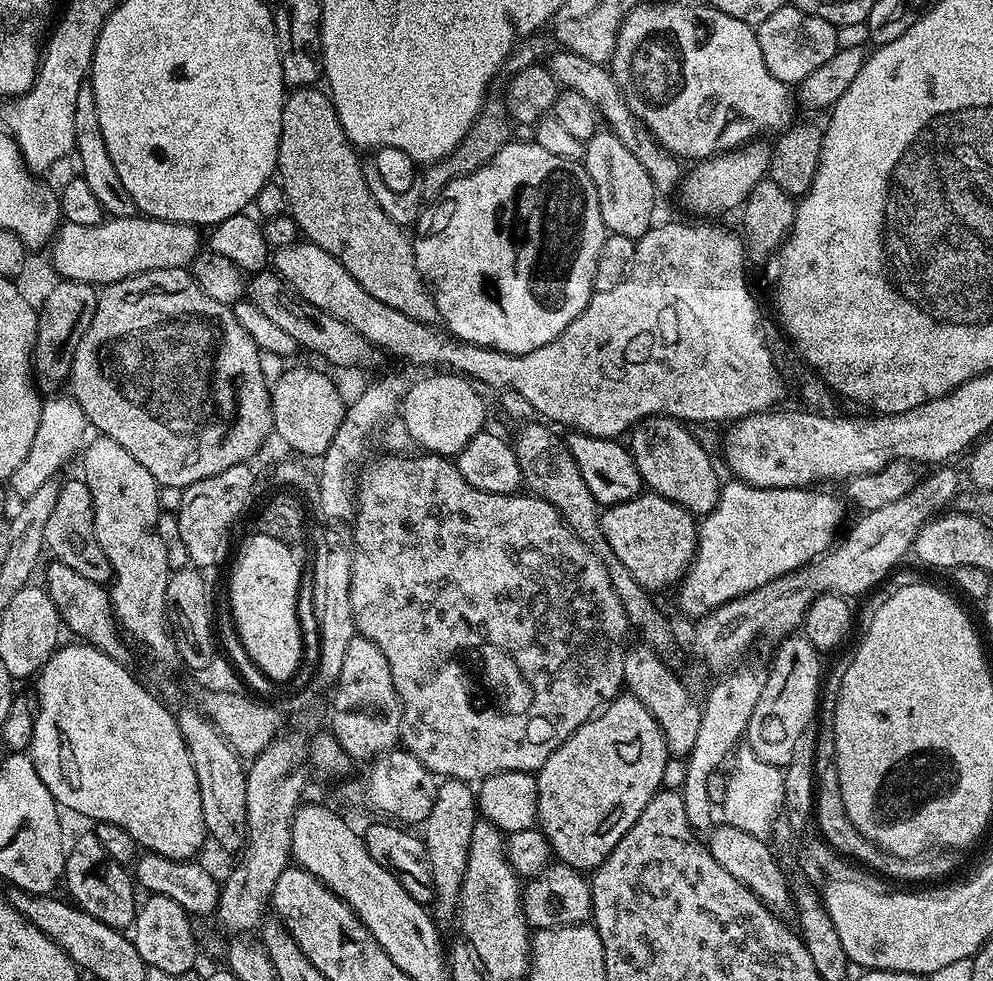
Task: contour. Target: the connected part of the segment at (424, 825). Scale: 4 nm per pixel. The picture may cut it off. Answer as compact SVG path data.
M443 779L438 785L430 814L421 821L420 834L430 859L433 887L436 890L437 905L448 910L459 903L461 884L464 881L469 860L470 838L473 826L478 822L478 800L473 787L467 782L456 779Z

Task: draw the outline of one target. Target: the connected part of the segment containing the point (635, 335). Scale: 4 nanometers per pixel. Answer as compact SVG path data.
M657 223L646 235L641 236L636 241L634 262L626 279L618 286L614 286L614 290L596 292L591 302L586 306L586 310L582 310L582 314L578 314L578 318L574 318L574 322L570 322L570 326L566 326L566 330L562 330L562 334L558 334L558 338L554 338L554 342L546 342L546 346L542 346L538 350L530 350L521 356L511 356L509 352L499 352L493 348L483 348L477 344L467 344L465 340L458 340L439 327L418 322L414 318L402 314L402 310L394 310L394 306L386 306L386 302L378 302L378 298L374 298L374 294L366 294L366 290L362 290L362 286L358 286L356 279L346 270L346 266L342 266L342 262L338 262L338 258L326 254L326 250L322 250L317 244L303 243L295 242L284 247L277 247L274 252L274 271L301 298L314 306L318 306L320 310L326 310L326 314L346 322L348 326L358 330L358 334L362 334L364 338L371 341L379 349L386 348L396 356L405 356L414 364L440 364L436 366L443 366L453 373L475 378L481 385L489 384L492 388L498 388L497 390L512 389L517 391L518 394L522 394L523 398L526 398L526 401L530 402L536 414L545 416L543 417L545 421L551 422L553 425L569 424L569 429L584 432L587 436L620 438L623 437L624 431L627 433L633 426L647 420L650 416L671 416L681 422L691 422L693 425L704 424L707 420L712 424L718 423L719 420L735 422L744 419L746 416L752 416L755 412L767 412L775 409L779 405L776 403L784 396L784 380L780 377L775 362L772 361L771 350L764 345L763 334L760 333L760 308L756 305L751 290L748 289L747 278L744 277L746 245L737 233L735 236L730 229L719 228L716 224Z

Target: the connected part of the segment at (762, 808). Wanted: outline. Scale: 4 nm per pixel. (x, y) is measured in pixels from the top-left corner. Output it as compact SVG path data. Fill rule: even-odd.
M740 746L732 756L732 768L729 769L726 798L720 805L723 821L740 830L758 837L767 837L774 820L779 819L784 805L783 769L766 763L754 754L752 748Z

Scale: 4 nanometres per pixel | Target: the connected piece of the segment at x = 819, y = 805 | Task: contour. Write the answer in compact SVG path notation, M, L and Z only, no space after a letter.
M820 734L816 739L816 771L815 771L815 811L814 824L818 826L819 835L823 837L825 843L832 848L837 857L849 856L852 860L857 860L860 864L865 864L868 868L873 868L876 872L885 872L892 880L905 880L905 885L920 886L923 880L928 882L944 882L949 879L948 875L955 870L956 864L952 860L940 860L937 864L926 866L917 863L912 858L901 858L889 856L883 848L876 845L863 836L850 822L850 814L846 814L846 806L842 802L842 790L838 782L838 766L836 765L836 751L832 748L832 735Z

